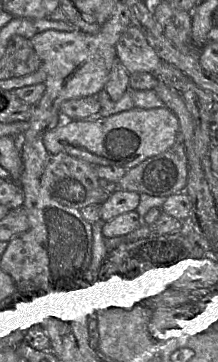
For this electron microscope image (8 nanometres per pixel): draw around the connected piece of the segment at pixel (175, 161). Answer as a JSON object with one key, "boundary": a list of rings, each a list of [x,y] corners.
{"boundary":[[[179,121],[179,131],[174,144],[165,152],[148,158],[137,166],[127,170],[127,173],[120,181],[121,190],[135,192],[139,195],[164,197],[184,193],[189,172],[189,161],[185,143],[185,135],[182,132]]]}

